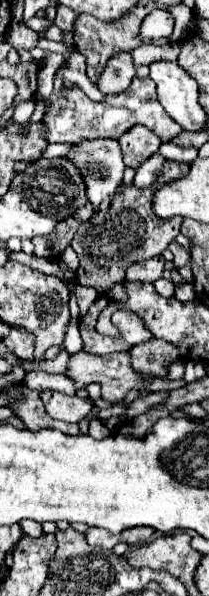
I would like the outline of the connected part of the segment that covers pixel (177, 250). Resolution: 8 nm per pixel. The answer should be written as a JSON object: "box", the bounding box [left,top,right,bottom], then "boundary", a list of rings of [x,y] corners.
{"box":[169,240,189,268],"boundary":[[[175,240],[169,244],[169,250],[173,252],[173,264],[175,264],[175,268],[183,268],[185,264],[187,264],[187,260],[189,260],[189,252],[183,248],[183,246],[179,246]]]}

